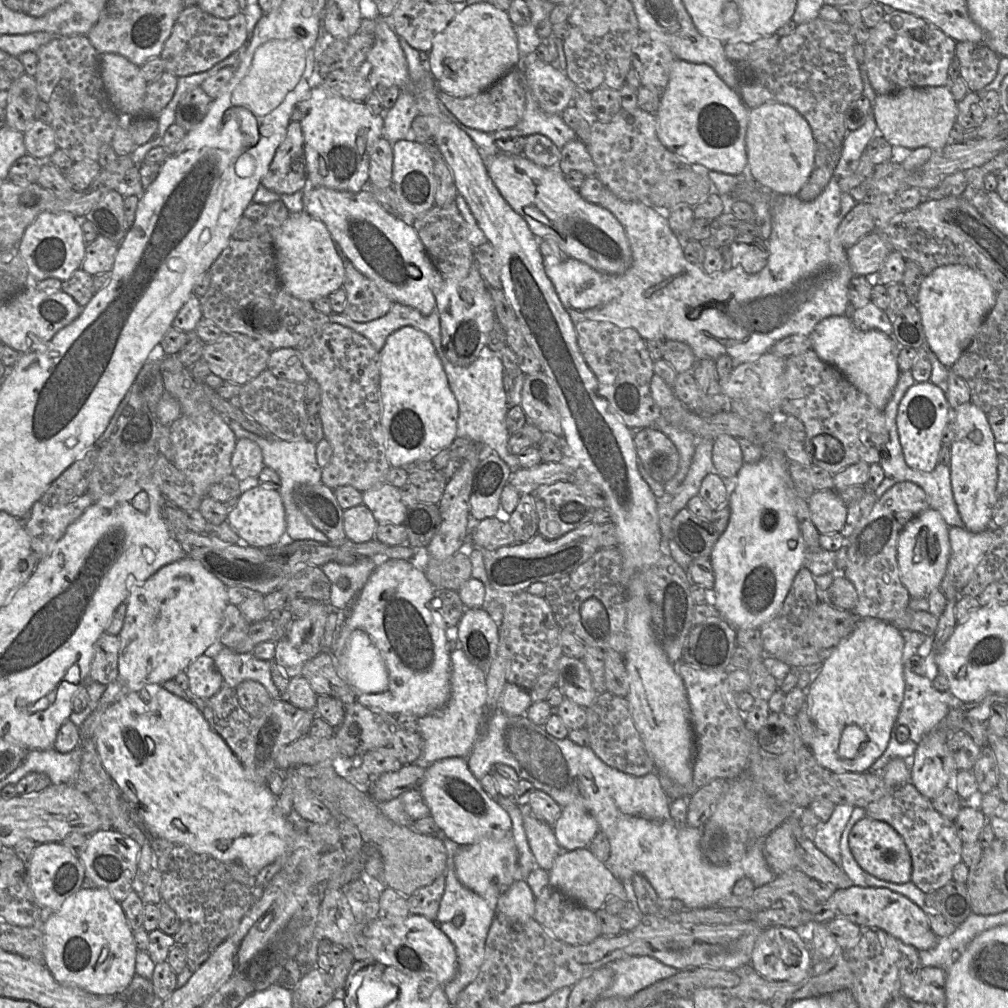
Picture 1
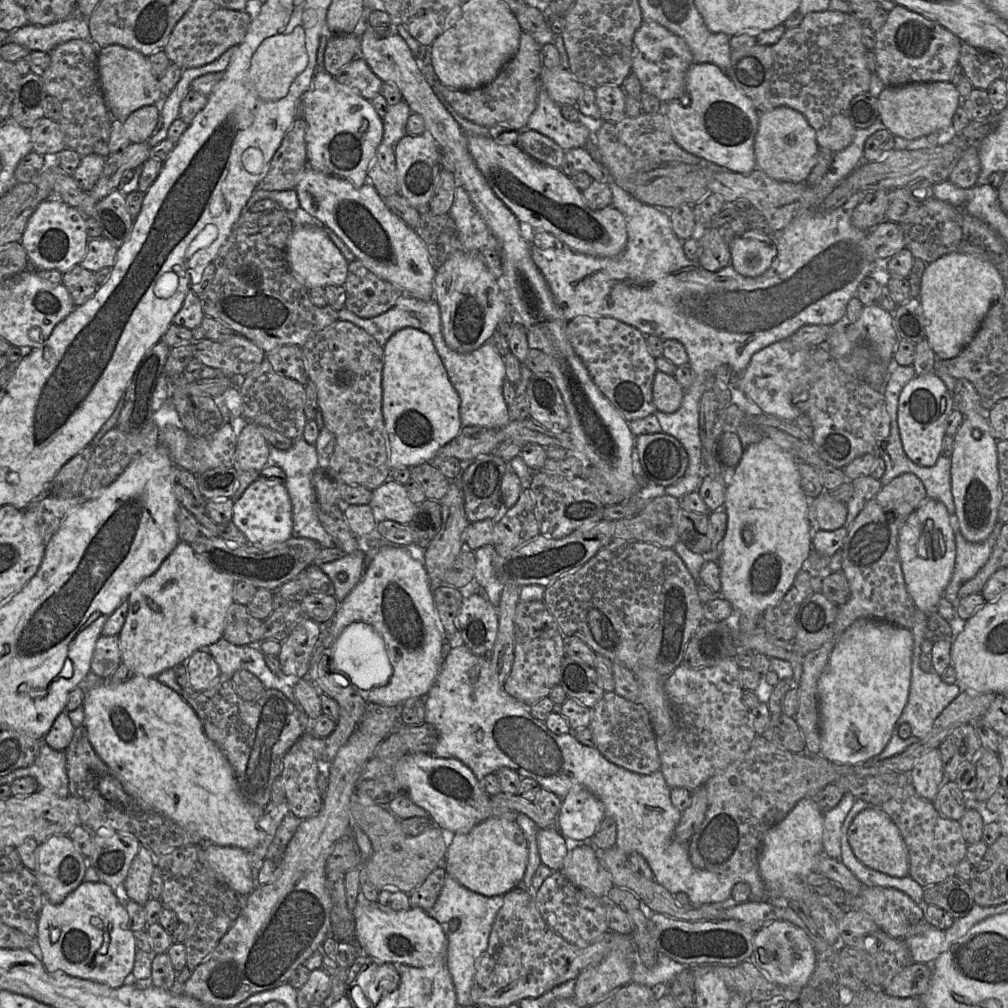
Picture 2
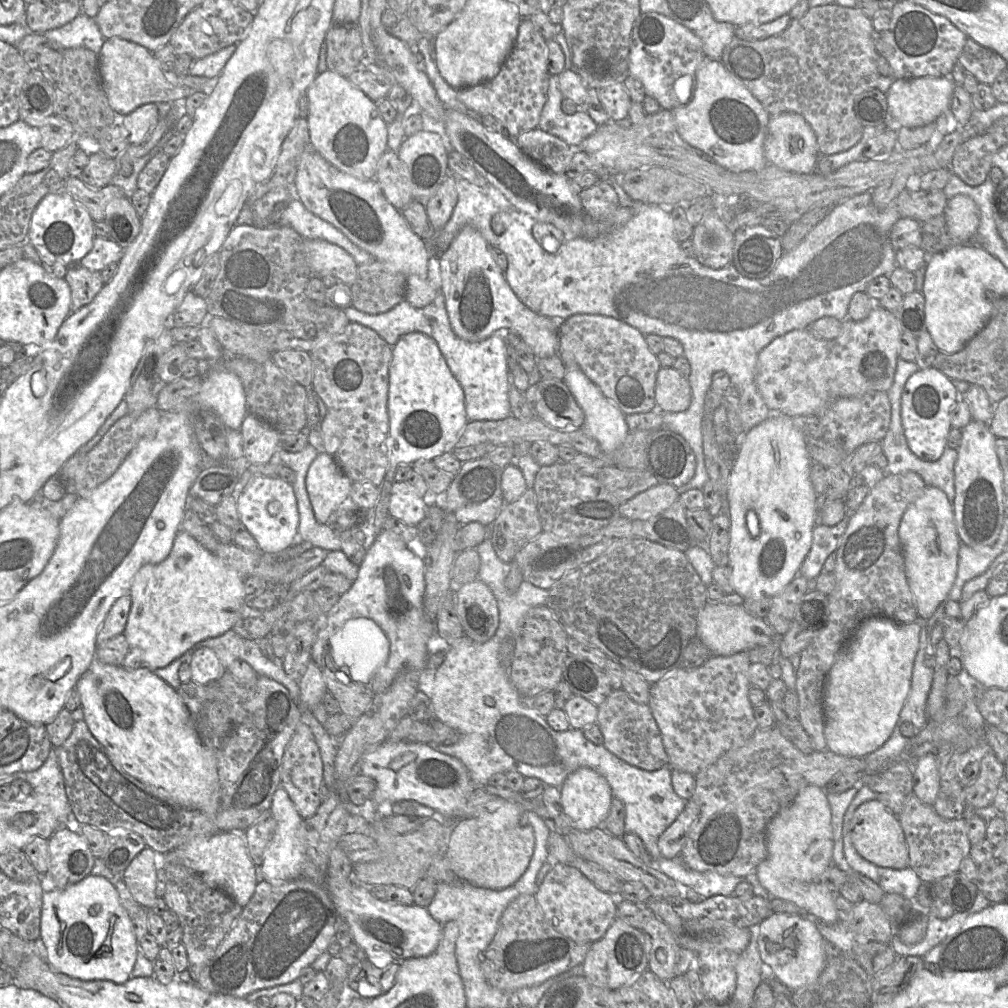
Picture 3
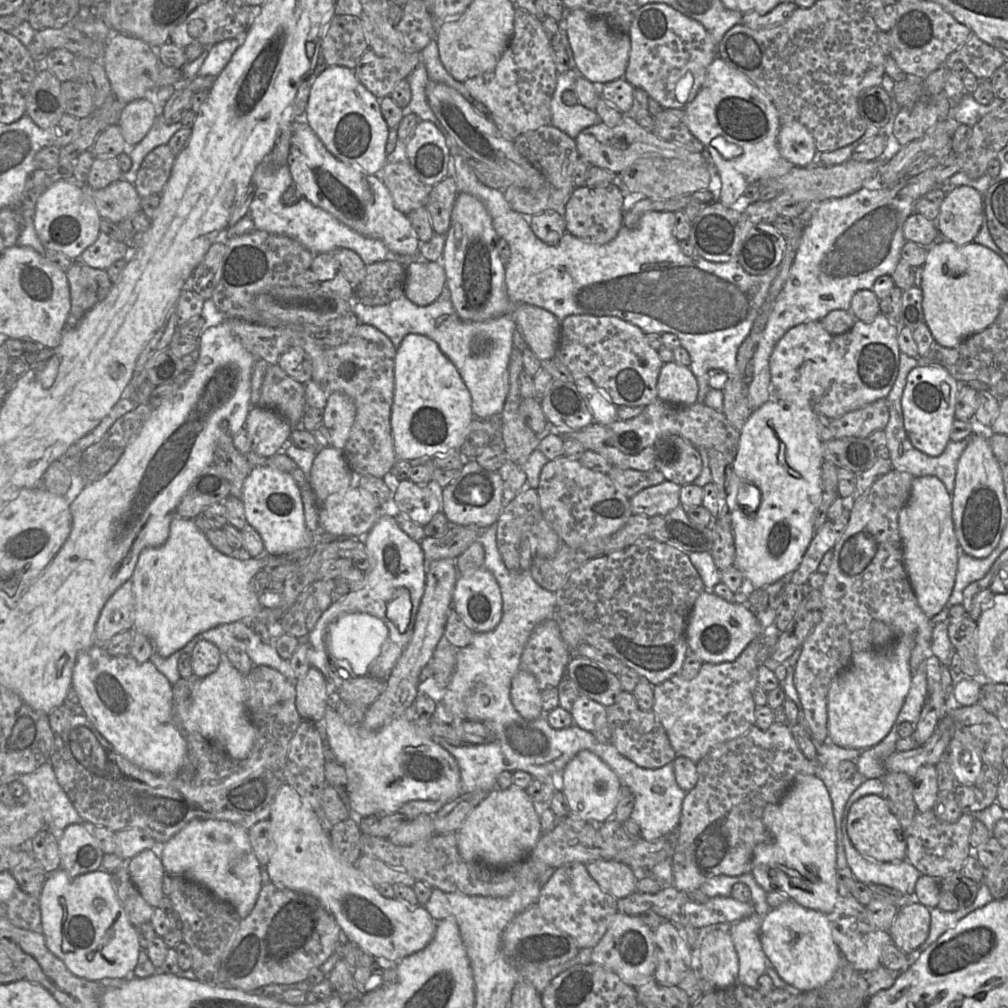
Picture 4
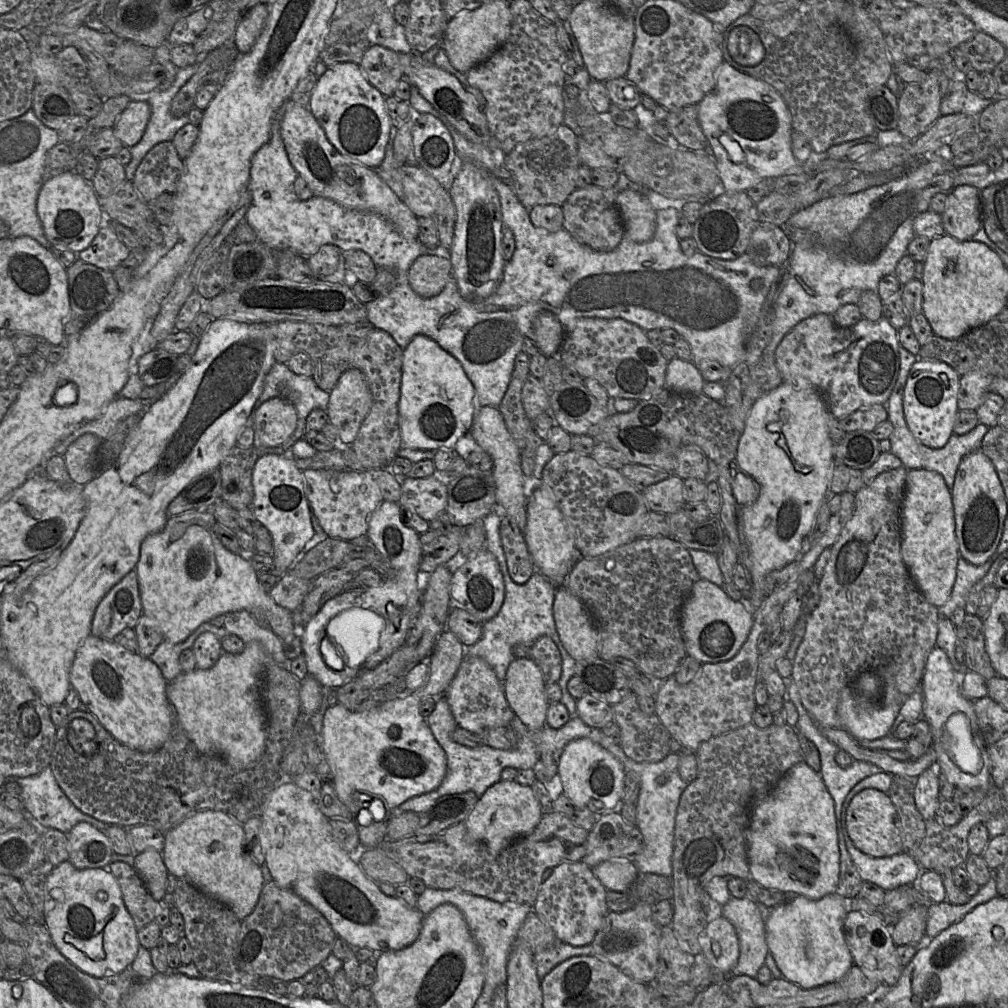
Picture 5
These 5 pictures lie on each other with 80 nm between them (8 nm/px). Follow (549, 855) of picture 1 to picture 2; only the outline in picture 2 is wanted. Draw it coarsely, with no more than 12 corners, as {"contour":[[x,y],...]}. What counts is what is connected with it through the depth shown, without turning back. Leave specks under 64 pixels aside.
{"contour":[[557,828],[539,829],[541,863],[558,871],[568,854]]}

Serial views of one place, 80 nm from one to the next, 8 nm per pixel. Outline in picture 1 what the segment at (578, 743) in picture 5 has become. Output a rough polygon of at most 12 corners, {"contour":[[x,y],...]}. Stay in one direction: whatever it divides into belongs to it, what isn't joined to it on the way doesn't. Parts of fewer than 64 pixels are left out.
{"contour":[[583,805],[562,808],[553,830],[559,846],[588,847],[600,828]]}

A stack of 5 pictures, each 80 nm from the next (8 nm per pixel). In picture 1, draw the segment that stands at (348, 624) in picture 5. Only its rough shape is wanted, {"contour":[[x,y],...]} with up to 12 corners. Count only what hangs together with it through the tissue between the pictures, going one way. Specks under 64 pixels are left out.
{"contour":[[354,630],[343,656],[353,689],[378,693],[388,672],[368,634]]}

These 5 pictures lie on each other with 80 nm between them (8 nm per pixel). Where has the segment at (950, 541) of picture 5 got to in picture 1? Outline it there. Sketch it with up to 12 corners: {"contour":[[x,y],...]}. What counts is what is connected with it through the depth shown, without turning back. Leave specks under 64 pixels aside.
{"contour":[[929,507],[903,527],[900,579],[911,598],[940,587],[949,526]]}

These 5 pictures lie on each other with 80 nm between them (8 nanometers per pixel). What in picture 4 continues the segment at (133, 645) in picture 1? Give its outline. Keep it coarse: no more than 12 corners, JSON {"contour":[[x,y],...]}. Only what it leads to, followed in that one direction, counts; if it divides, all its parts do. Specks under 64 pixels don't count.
{"contour":[[193,519],[142,550],[134,631],[169,657],[267,609],[267,554],[216,550]]}

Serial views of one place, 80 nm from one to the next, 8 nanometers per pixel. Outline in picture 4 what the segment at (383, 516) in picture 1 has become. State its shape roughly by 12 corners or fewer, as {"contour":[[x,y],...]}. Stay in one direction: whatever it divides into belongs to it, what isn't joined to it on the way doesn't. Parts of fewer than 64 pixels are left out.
{"contour":[[433,480],[392,484],[394,509],[424,526],[442,511]]}

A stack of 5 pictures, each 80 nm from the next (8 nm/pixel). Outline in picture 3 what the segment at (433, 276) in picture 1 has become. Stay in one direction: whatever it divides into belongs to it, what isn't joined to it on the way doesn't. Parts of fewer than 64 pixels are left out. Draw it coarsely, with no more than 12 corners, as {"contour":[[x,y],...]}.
{"contour":[[309,147],[294,185],[307,210],[374,259],[427,278],[428,244],[375,178]]}

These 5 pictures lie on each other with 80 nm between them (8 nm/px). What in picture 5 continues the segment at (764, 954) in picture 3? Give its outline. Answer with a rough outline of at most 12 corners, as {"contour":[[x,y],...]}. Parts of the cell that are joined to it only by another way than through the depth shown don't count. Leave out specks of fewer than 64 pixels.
{"contour":[[797,895],[771,908],[768,950],[804,989],[854,965],[850,901]]}

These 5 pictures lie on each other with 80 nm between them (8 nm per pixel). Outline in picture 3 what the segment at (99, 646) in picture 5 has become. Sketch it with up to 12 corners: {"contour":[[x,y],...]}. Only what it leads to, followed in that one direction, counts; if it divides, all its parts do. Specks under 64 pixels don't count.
{"contour":[[97,658],[84,721],[127,774],[215,814],[217,759],[148,667]]}

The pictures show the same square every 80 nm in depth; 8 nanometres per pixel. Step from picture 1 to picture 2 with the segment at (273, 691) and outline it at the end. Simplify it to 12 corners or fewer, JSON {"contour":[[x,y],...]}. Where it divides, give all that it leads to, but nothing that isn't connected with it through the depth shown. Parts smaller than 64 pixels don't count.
{"contour":[[222,637],[208,649],[222,674],[247,670],[297,708],[293,686],[271,671],[258,645]]}

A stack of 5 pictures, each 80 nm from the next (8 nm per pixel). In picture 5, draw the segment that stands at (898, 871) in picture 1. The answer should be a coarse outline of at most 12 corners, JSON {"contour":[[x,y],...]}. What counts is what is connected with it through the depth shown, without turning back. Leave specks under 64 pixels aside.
{"contour":[[858,792],[846,811],[853,844],[873,857],[904,852],[888,793]]}

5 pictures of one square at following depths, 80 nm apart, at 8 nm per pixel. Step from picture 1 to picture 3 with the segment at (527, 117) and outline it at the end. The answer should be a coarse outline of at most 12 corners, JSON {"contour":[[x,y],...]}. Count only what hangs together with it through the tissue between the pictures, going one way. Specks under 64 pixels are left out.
{"contour":[[550,75],[537,128],[578,148],[598,127],[586,111],[565,114]]}

